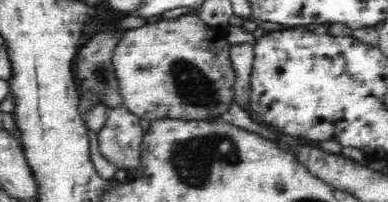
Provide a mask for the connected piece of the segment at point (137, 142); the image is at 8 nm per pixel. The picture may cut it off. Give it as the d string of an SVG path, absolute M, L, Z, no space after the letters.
M114 108L99 135L100 152L116 168L126 170L132 178L141 165L144 131L140 118L126 108Z

